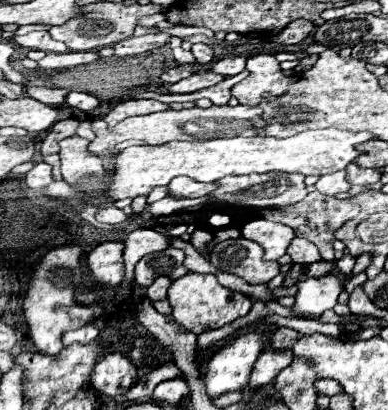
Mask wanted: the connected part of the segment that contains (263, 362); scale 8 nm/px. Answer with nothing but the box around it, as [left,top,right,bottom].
[249,351,293,391]

